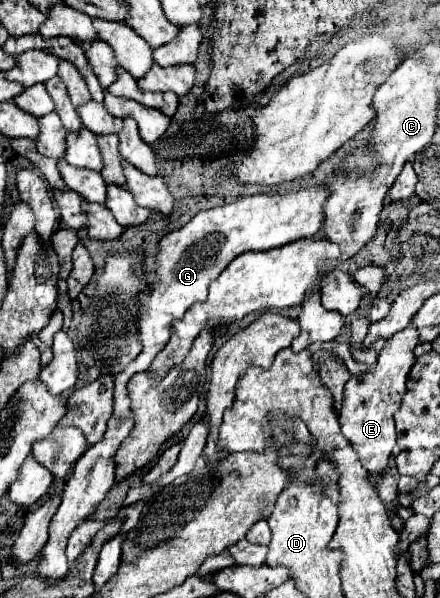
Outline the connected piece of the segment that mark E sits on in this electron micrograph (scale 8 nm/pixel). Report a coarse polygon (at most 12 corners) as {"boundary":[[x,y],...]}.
{"boundary":[[415,327],[385,341],[373,371],[345,385],[341,433],[373,485],[397,431]]}

